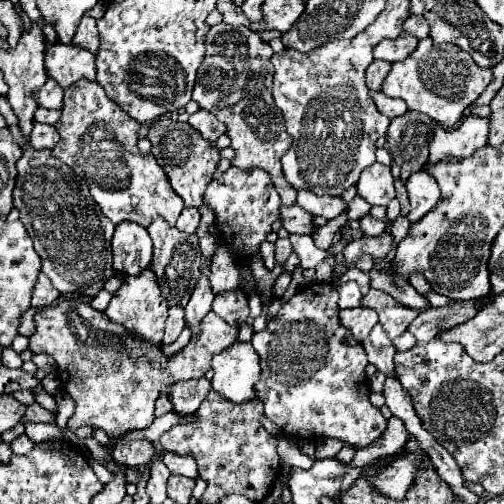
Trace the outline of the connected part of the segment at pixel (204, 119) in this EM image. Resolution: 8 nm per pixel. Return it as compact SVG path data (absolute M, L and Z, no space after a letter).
M200 109L194 115L190 115L188 119L190 125L194 125L194 129L198 129L206 139L216 141L222 133L226 133L226 125L222 125L214 115L210 115L208 111Z

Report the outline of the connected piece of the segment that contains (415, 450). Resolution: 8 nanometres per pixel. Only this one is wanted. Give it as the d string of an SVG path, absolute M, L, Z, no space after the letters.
M410 437L410 441L406 443L406 455L396 455L390 465L384 465L382 469L378 469L378 473L370 475L372 485L388 497L404 499L406 491L412 487L412 475L416 473L414 469L420 457L426 457L426 453L416 445L416 439Z

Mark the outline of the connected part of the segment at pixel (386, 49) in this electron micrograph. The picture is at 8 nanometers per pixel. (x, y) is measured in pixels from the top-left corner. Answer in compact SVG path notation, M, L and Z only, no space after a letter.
M406 33L406 35L400 35L396 39L386 39L380 45L376 45L374 57L390 61L390 63L404 61L416 49L416 45L418 45L418 39L410 33Z

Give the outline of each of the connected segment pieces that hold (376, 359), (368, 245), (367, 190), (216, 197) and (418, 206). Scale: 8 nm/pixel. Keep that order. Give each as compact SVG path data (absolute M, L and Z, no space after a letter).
M380 323L374 325L374 329L370 331L370 337L366 337L366 341L362 341L362 347L366 351L368 361L378 371L382 371L386 377L394 377L396 375L394 361L392 361L392 357L396 355L396 349L394 349L392 341L388 339L388 335L384 333Z
M388 231L378 237L356 239L356 241L348 243L344 249L346 265L352 265L362 255L372 255L374 259L384 259L384 257L388 257L390 249L392 249L392 235Z
M380 163L370 165L370 169L364 169L356 189L358 189L358 195L364 197L370 205L386 207L396 197L390 167Z
M230 167L228 171L224 171L218 179L214 179L214 181L210 181L210 185L208 185L208 189L206 189L206 193L204 193L204 205L208 205L210 209L212 209L212 213L214 213L214 217L216 217L216 229L218 229L218 233L220 233L220 239L224 241L224 245L228 247L228 251L232 253L232 257L236 259L236 263L240 265L240 291L242 293L246 293L246 295L250 295L250 293L258 293L258 295L262 295L260 291L258 291L258 285L256 285L256 281L254 281L254 277L252 277L252 271L250 271L250 259L258 253L258 247L260 247L260 243L262 241L266 241L266 235L272 231L272 223L280 217L280 197L278 197L278 193L276 193L276 189L274 189L274 185L272 185L272 181L270 181L270 175L266 173L266 171L260 171L260 169L250 169L250 171L246 171L246 169L238 169L238 167Z
M426 171L412 173L412 177L406 183L406 189L410 199L410 213L406 215L406 219L410 223L416 223L418 219L422 219L440 201L438 183Z

